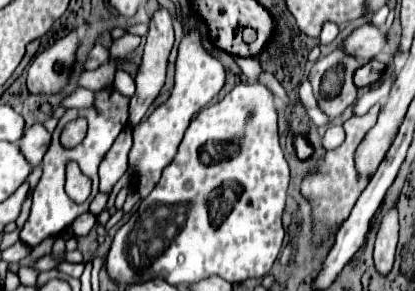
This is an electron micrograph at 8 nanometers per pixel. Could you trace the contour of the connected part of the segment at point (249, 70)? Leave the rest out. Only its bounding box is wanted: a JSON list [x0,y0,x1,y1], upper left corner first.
[233,57,263,81]

